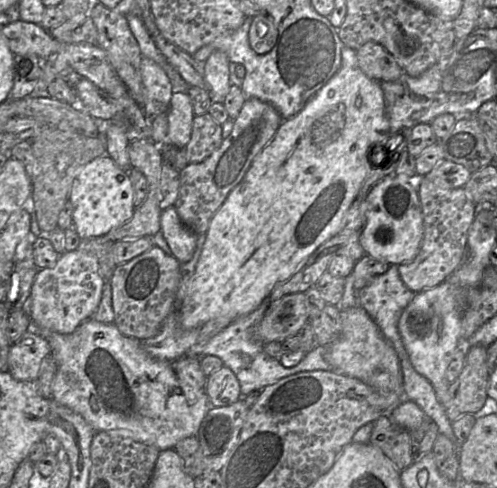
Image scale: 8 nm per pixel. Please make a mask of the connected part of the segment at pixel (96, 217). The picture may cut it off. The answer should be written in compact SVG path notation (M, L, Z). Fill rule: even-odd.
M107 154L90 161L78 172L68 200L73 205L73 224L82 240L105 236L129 221L135 211L134 191L128 170L118 167Z

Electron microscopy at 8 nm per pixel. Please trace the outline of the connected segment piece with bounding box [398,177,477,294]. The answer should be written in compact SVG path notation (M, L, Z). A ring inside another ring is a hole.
M420 177L416 181L416 188L423 214L423 238L417 256L411 262L398 266L401 280L415 294L438 286L458 268L466 256L468 230L477 212L477 205L464 188L445 189L427 177Z

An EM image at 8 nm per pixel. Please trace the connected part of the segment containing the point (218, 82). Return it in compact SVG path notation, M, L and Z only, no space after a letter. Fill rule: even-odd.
M219 50L213 51L202 63L204 78L213 102L223 103L230 87L228 56Z

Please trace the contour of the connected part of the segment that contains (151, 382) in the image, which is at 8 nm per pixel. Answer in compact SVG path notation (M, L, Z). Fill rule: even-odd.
M93 317L84 321L73 333L61 334L43 330L30 319L29 331L40 334L51 346L51 354L57 364L52 385L52 398L80 414L98 431L129 437L154 446L160 451L173 449L182 439L196 437L205 415L210 409L206 394L190 403L178 382L173 363L150 356L141 340L123 335L114 323L103 323Z

